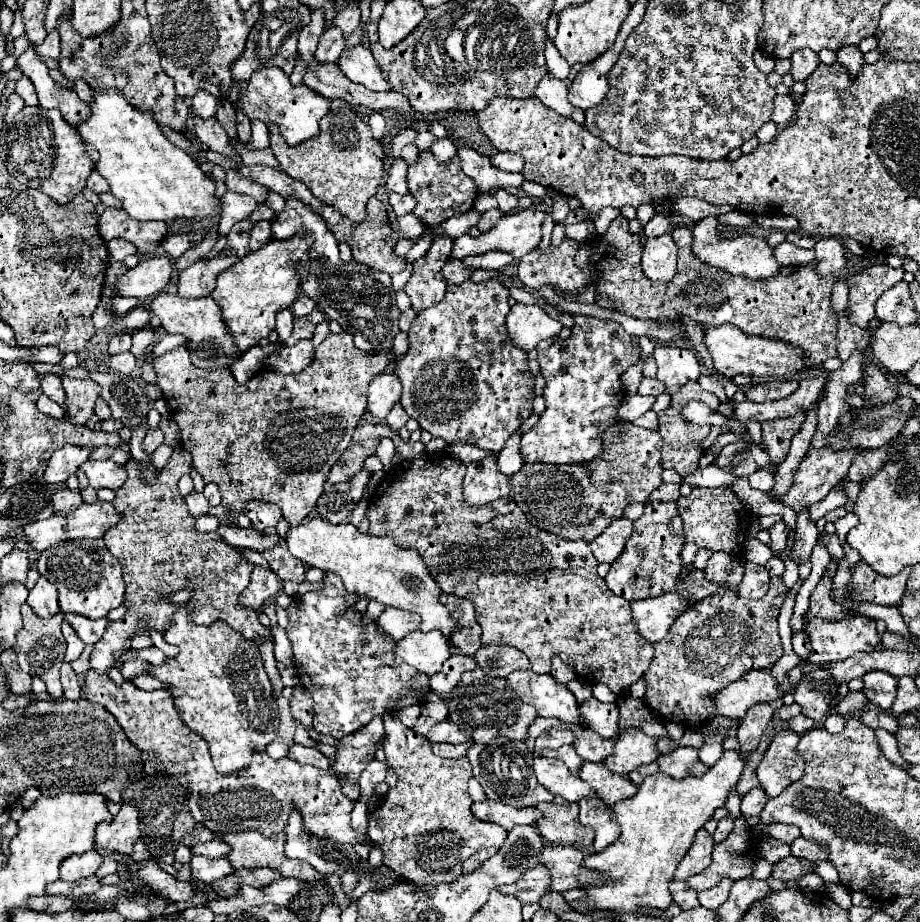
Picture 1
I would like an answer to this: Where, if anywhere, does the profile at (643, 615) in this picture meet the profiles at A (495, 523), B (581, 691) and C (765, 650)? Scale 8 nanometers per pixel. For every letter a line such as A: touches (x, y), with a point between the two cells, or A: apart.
A: touches (635, 627)
B: apart
C: touches (670, 626)

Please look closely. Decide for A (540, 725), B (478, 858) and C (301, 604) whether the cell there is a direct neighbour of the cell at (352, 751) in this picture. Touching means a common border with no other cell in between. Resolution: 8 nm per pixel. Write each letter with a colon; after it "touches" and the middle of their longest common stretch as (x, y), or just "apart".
A: apart
B: apart
C: touches (360, 727)

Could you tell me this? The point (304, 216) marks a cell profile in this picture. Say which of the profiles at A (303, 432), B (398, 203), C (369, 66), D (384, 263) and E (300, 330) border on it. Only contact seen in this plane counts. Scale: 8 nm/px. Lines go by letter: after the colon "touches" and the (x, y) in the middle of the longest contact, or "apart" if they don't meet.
A: touches (363, 349)
B: apart
C: apart
D: touches (371, 267)
E: touches (322, 312)

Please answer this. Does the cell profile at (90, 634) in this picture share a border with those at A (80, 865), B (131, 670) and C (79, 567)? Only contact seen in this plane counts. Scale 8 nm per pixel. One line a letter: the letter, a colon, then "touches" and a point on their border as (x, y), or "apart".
A: apart
B: apart
C: touches (84, 615)

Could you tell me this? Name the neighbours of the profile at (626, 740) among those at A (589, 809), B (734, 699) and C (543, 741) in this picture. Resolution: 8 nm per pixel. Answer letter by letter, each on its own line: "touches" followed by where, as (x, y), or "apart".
A: apart
B: apart
C: apart

